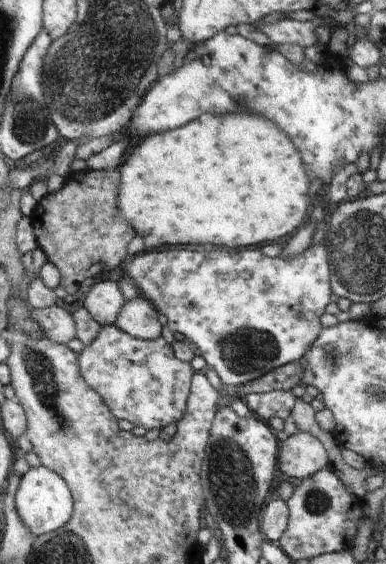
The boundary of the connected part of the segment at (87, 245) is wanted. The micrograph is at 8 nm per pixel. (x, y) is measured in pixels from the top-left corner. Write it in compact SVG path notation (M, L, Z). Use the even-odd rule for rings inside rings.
M118 168L72 171L65 178L62 189L56 193L48 192L37 201L30 215L38 247L44 251L48 261L59 269L59 285L68 294L77 293L90 265L102 263L104 269L113 269L126 257L128 241L136 233L118 209L118 189Z

